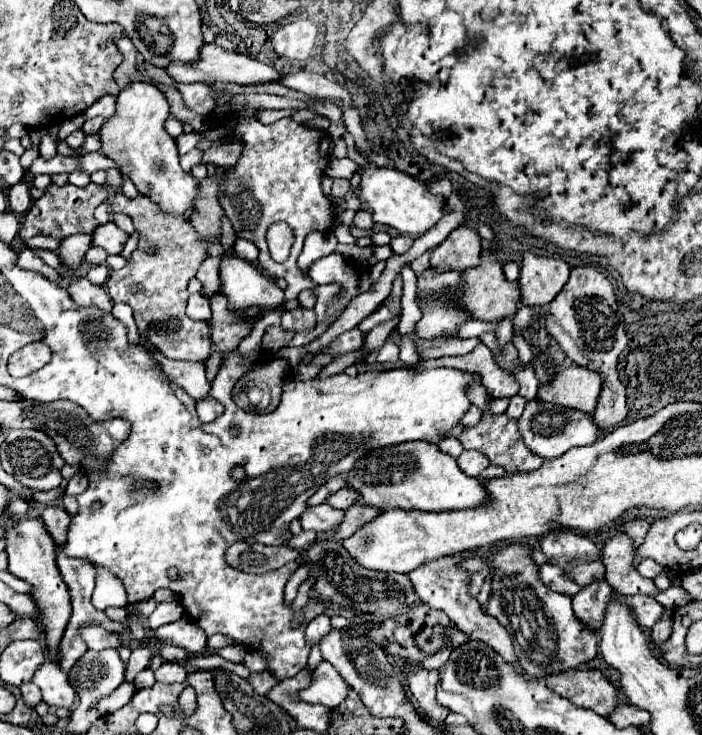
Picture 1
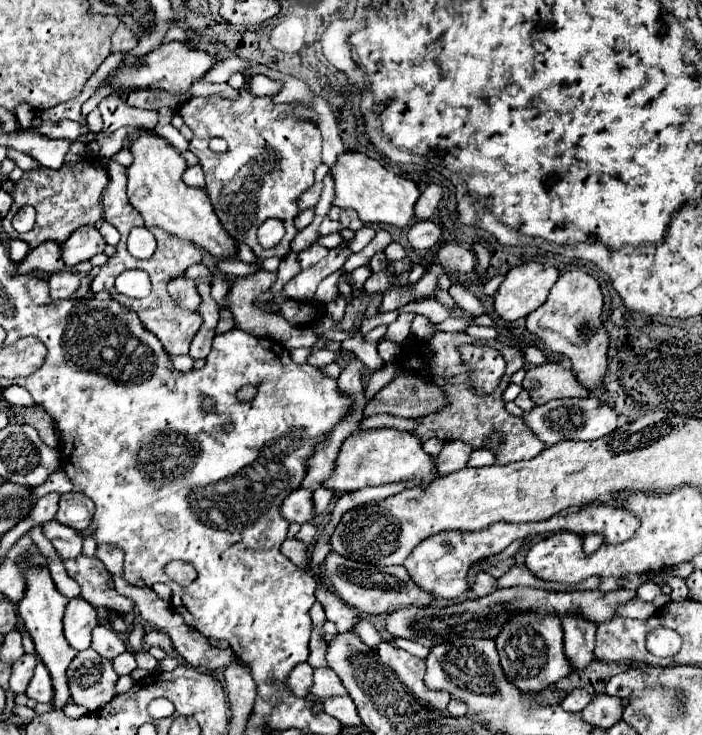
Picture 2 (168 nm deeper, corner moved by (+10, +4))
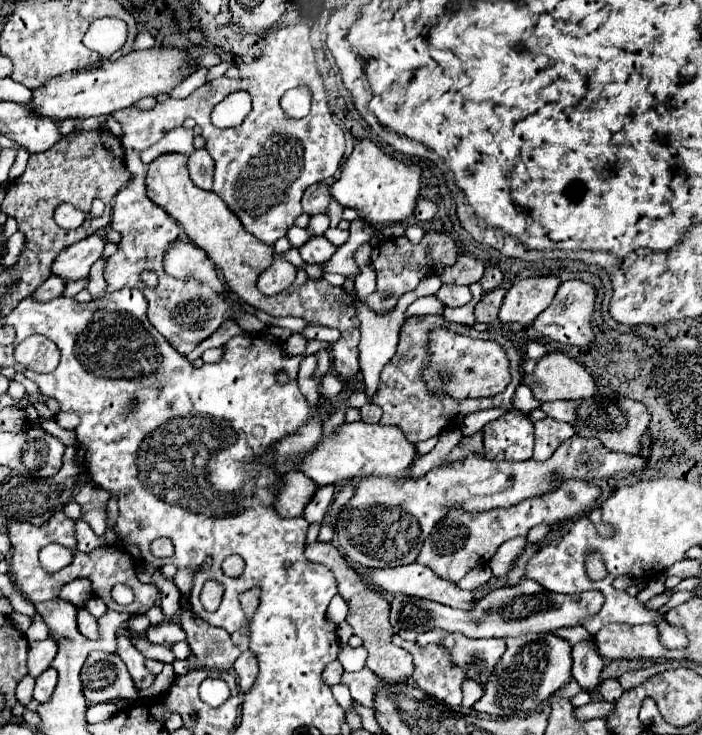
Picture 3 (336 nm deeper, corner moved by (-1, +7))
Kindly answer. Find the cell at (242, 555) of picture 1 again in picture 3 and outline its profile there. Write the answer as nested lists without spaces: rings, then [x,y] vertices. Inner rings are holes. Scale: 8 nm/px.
[[[325,542],[307,544],[305,546],[305,556],[307,556],[309,562],[323,564],[323,566],[331,568],[331,572],[335,574],[339,596],[349,604],[347,622],[351,624],[353,634],[363,640],[363,646],[369,652],[367,668],[371,668],[383,682],[407,680],[411,676],[411,672],[413,672],[413,660],[411,660],[411,654],[407,650],[391,644],[391,636],[395,634],[395,628],[389,622],[389,602],[377,590],[369,588],[361,580],[361,576],[343,560],[343,556],[339,554],[339,550],[333,544],[325,544]]]

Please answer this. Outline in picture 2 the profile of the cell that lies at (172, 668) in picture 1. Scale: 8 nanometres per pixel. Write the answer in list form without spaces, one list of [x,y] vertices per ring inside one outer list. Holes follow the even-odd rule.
[[[140,651],[140,653],[136,653],[134,657],[136,657],[136,663],[138,663],[138,667],[140,667],[140,669],[154,671],[154,669],[156,669],[156,665],[158,665],[158,661],[156,661],[148,651]]]

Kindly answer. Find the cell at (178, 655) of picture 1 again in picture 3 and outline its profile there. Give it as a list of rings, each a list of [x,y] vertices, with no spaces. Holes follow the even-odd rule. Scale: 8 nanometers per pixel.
[[[163,622],[163,624],[151,626],[151,628],[147,628],[145,636],[147,636],[149,642],[165,644],[165,646],[171,646],[171,644],[185,640],[183,628],[179,628],[179,624],[175,624],[175,622]]]

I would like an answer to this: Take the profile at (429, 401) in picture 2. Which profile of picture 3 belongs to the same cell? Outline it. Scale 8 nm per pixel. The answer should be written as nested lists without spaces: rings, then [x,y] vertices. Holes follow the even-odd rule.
[[[369,402],[369,404],[365,404],[361,408],[361,420],[365,420],[365,422],[379,422],[379,418],[381,418],[381,410],[379,410],[377,404]]]

